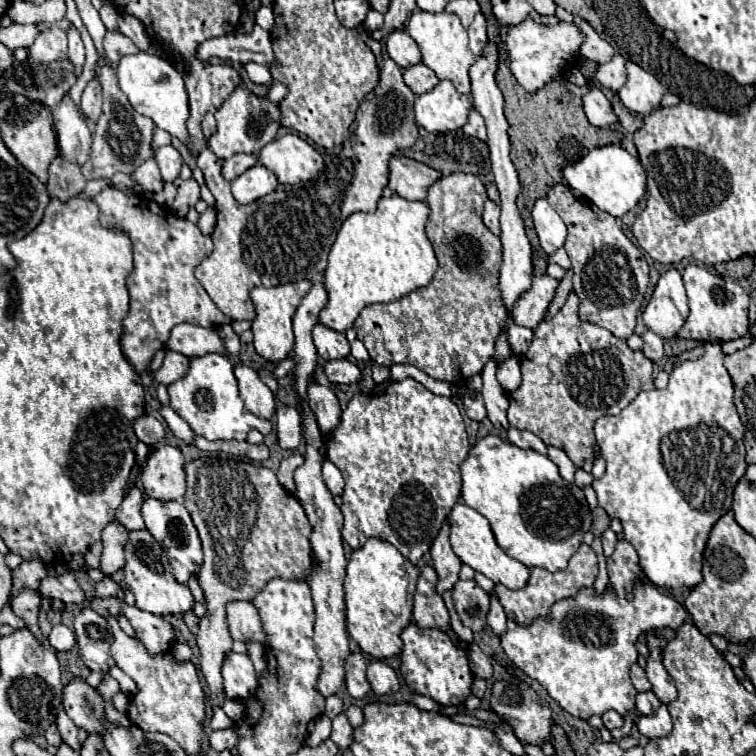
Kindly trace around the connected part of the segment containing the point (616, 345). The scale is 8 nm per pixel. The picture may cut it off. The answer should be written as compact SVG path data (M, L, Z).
M575 292L569 294L567 304L557 312L555 318L543 320L539 328L535 330L535 338L527 350L527 354L521 358L521 374L523 382L521 386L509 394L509 426L519 430L529 430L535 436L539 436L547 446L561 448L567 452L571 462L581 468L585 460L595 462L595 434L593 424L597 418L605 414L619 414L641 390L653 390L653 362L643 356L641 350L631 350L625 340L619 340L607 332L607 328L601 328L591 322L579 320L579 298Z

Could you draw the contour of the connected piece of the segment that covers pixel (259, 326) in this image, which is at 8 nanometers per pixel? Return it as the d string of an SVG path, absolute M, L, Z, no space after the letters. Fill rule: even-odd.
M303 280L303 282L293 282L293 284L281 284L281 286L273 286L273 288L253 288L251 290L251 298L253 298L253 304L257 308L257 318L253 320L253 344L255 344L255 352L259 356L263 356L265 360L269 362L281 362L285 360L291 352L293 352L293 346L295 346L295 336L293 336L293 330L291 330L291 320L293 320L293 314L301 302L301 298L311 290L311 282L309 280Z

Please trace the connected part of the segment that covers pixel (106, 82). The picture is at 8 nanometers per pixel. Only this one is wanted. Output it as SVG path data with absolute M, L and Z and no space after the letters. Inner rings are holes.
M103 60L97 62L99 66L99 82L103 86L103 118L97 120L97 128L93 134L93 150L91 150L91 158L87 160L87 164L83 166L83 176L87 180L93 178L111 178L115 172L127 172L133 174L137 166L141 166L145 160L153 158L153 148L151 148L151 140L153 140L153 130L155 130L155 122L147 116L141 116L139 112L135 112L127 100L127 96L121 92L121 88L117 86L117 72L115 66L107 66Z

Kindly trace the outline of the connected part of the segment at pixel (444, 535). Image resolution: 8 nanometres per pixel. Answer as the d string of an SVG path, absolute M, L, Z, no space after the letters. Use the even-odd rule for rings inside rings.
M445 522L443 528L439 530L433 546L431 546L433 566L435 566L437 576L439 576L439 582L437 582L437 590L439 592L445 592L447 588L455 586L455 580L459 580L459 570L463 566L463 562L459 560L459 556L451 548L449 528L451 526Z

